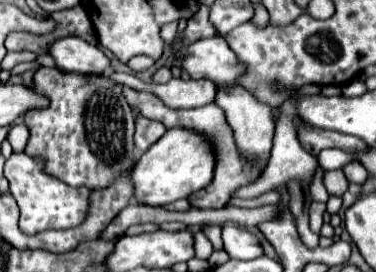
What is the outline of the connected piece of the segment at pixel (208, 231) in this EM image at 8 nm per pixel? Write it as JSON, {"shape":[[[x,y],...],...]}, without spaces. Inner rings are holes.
{"shape":[[[205,225],[203,233],[207,235],[207,239],[213,243],[215,251],[223,249],[223,241],[221,241],[221,227],[219,225]]]}

